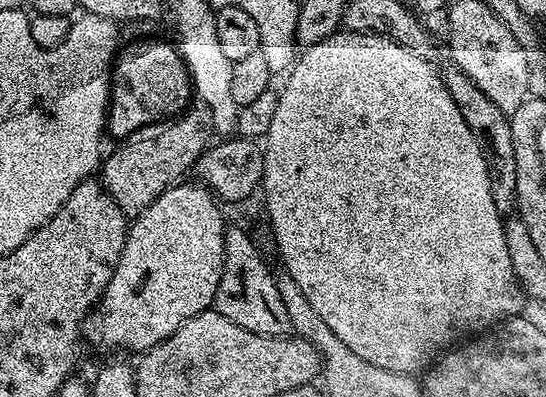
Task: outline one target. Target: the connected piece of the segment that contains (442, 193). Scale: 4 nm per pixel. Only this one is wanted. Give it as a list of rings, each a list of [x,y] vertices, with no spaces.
[[[338,31],[314,45],[304,46],[300,53],[292,62],[293,70],[285,86],[277,93],[275,113],[271,115],[271,123],[263,138],[265,162],[259,184],[262,190],[265,188],[265,209],[269,212],[277,253],[285,264],[282,265],[284,272],[299,283],[299,291],[307,295],[307,303],[315,307],[329,332],[347,343],[359,359],[367,359],[384,369],[420,370],[450,342],[460,338],[464,329],[480,330],[516,310],[513,308],[517,305],[519,286],[507,253],[503,215],[495,207],[495,199],[491,199],[489,165],[475,135],[471,135],[471,127],[467,127],[463,119],[461,108],[455,99],[451,99],[444,76],[439,69],[437,73],[427,58],[420,57],[423,55],[418,50],[409,49],[379,33]]]

